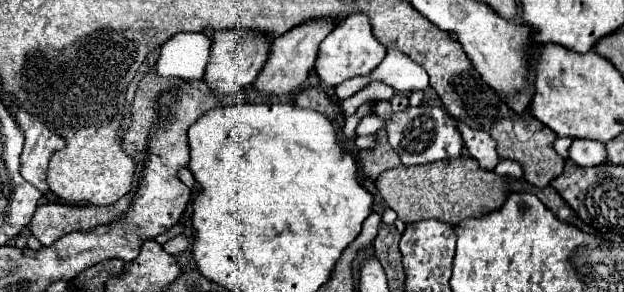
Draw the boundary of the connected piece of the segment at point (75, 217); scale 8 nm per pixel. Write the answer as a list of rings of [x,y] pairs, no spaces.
[[[135,188],[123,196],[121,200],[117,200],[115,204],[109,204],[109,206],[73,206],[73,204],[43,204],[35,210],[31,222],[29,222],[29,228],[31,228],[31,234],[43,244],[43,246],[49,246],[53,244],[55,240],[59,240],[61,236],[69,234],[69,232],[75,232],[75,230],[91,230],[95,226],[101,226],[101,224],[109,224],[109,222],[115,222],[117,218],[121,218],[131,206],[135,198]]]

